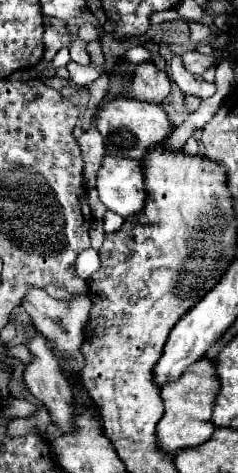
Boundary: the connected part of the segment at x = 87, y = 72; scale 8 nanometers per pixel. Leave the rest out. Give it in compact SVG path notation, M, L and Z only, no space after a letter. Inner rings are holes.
M69 63L67 69L69 69L69 73L71 73L71 81L73 81L75 85L79 85L79 87L85 87L85 85L93 83L93 81L99 79L101 73L103 73L103 71L101 71L99 67L95 67L95 65L87 65L87 69L85 69L85 67L79 67L79 65L75 65L75 63Z

